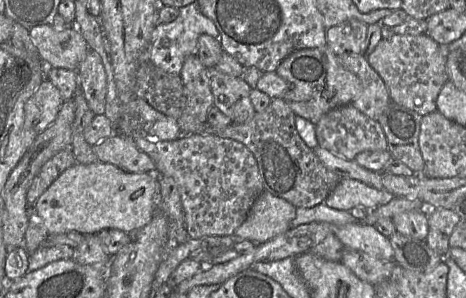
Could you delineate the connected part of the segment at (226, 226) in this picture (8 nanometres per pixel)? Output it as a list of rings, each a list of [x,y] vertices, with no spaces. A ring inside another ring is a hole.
[[[133,133],[132,139],[137,147],[148,156],[156,164],[156,170],[165,176],[171,177],[175,180],[182,199],[182,205],[185,214],[185,225],[190,239],[202,239],[204,236],[226,236],[234,235],[235,230],[245,221],[254,201],[264,191],[264,186],[260,177],[258,164],[251,151],[242,143],[228,139],[221,138],[210,134],[190,134],[188,136],[181,136],[180,138],[172,141],[160,141],[148,137],[146,133]]]

